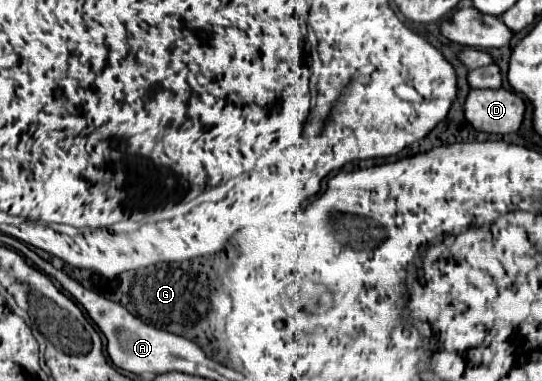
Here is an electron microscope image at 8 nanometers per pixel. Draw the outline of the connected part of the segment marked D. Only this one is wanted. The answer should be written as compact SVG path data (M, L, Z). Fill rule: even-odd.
M471 89L465 105L465 119L483 133L513 133L525 115L523 99L507 89Z

